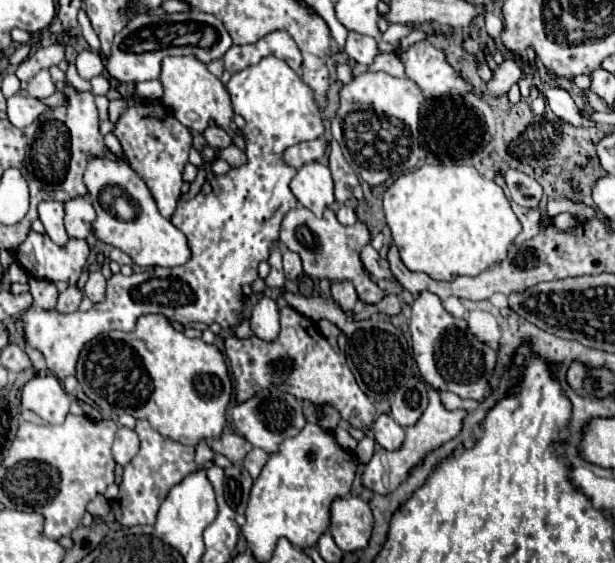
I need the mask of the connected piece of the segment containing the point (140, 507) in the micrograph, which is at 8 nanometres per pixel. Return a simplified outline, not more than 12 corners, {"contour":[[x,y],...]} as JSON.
{"contour":[[137,420],[125,466],[123,526],[153,524],[169,490],[197,470],[195,448]]}

